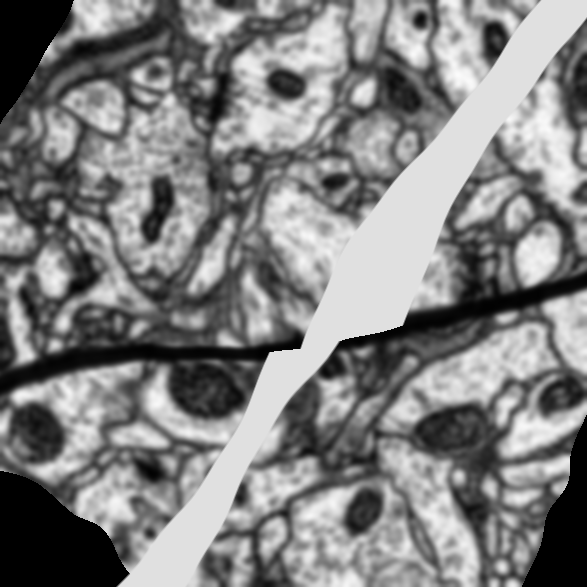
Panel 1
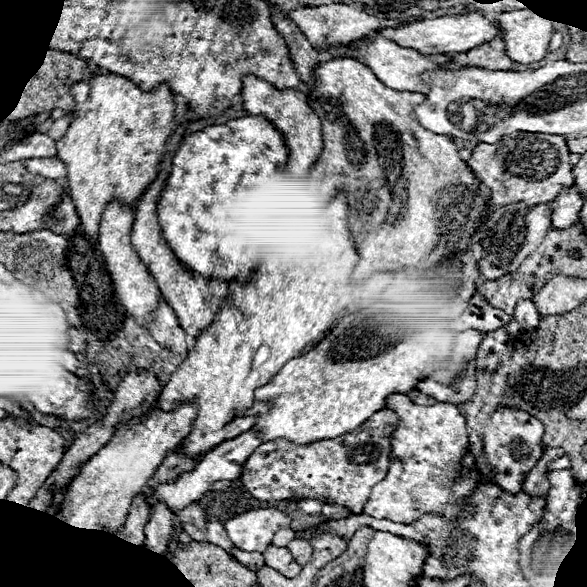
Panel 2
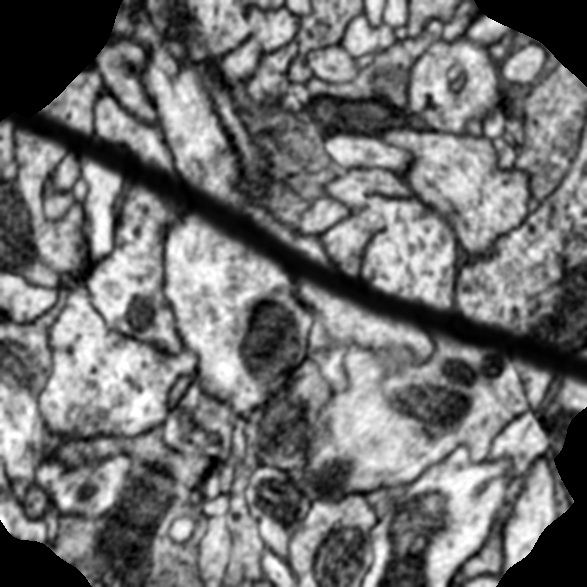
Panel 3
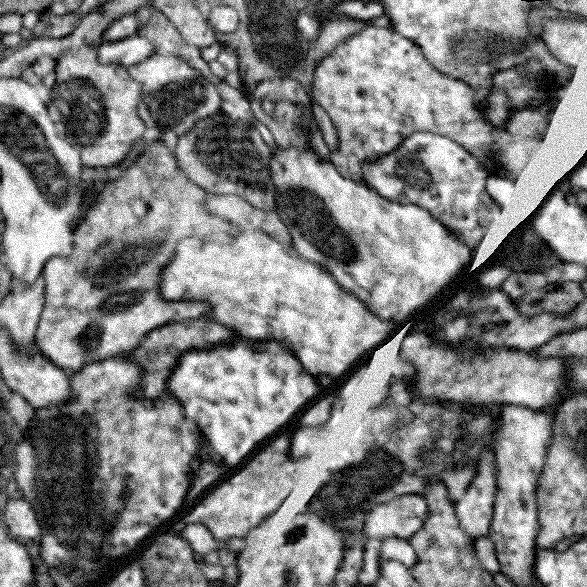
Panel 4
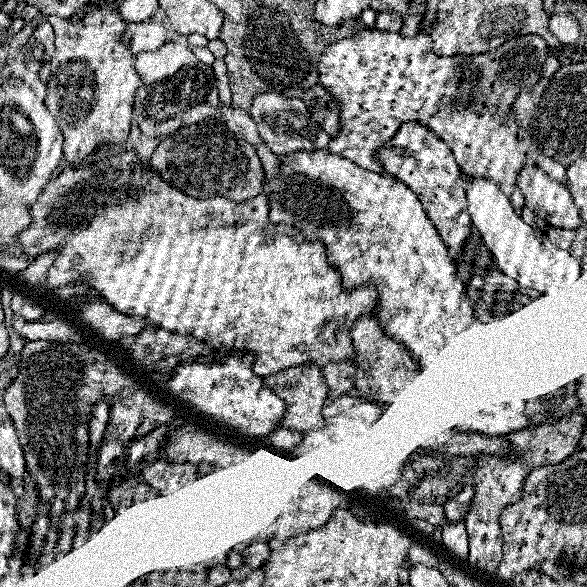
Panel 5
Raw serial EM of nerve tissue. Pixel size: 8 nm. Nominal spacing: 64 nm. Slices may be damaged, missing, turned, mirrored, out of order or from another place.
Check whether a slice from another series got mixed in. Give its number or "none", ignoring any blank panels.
1

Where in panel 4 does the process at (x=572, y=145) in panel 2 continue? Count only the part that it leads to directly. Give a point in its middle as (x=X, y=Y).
(x=45, y=64)

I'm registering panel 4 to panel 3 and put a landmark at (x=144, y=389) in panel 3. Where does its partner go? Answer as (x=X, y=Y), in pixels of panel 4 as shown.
(x=346, y=109)

